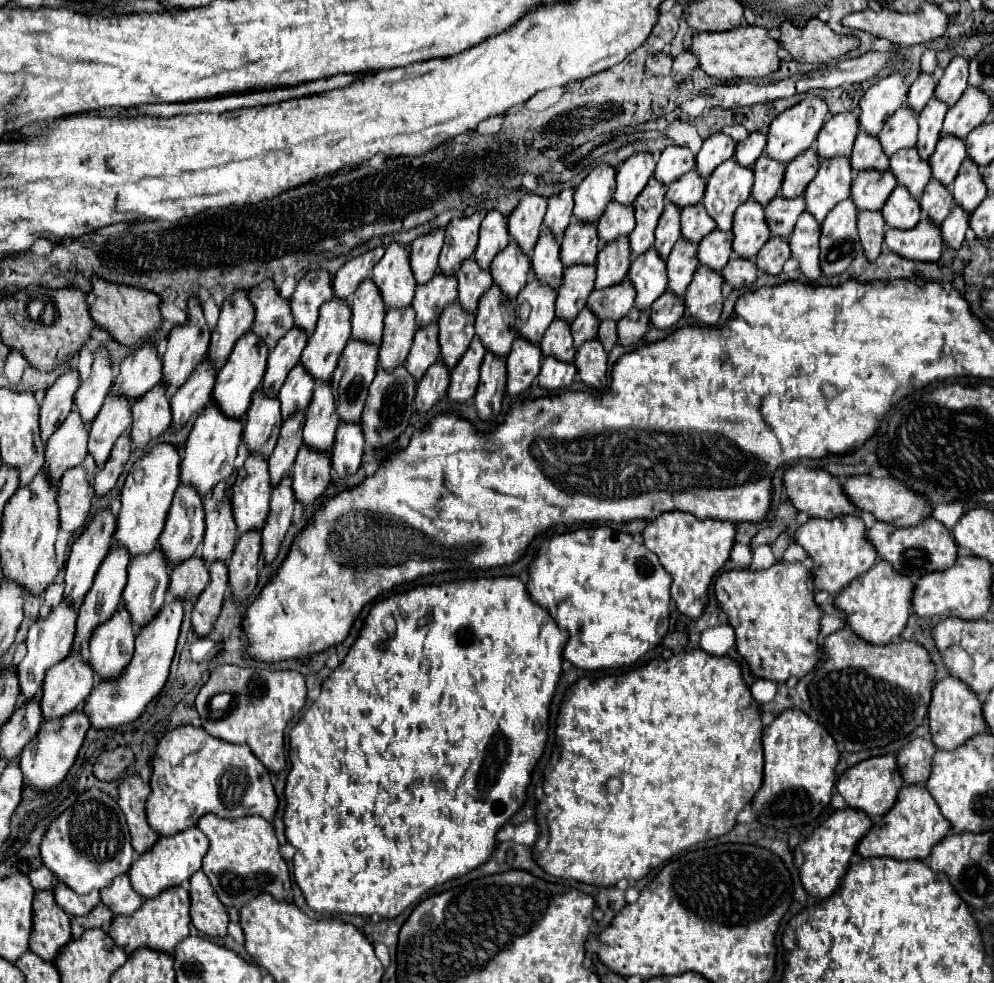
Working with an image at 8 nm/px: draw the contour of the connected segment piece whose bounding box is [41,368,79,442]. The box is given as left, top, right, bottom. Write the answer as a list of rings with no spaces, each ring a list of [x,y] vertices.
[[[67,370],[61,374],[45,392],[41,402],[41,440],[47,442],[49,436],[59,428],[59,424],[67,418],[73,406],[73,396],[79,388],[79,372]]]

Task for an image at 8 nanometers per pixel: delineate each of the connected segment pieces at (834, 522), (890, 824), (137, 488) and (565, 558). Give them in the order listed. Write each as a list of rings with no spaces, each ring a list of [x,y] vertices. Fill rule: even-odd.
[[[855,514],[837,516],[831,520],[811,518],[809,522],[801,524],[795,532],[795,542],[807,552],[813,560],[815,568],[811,570],[811,584],[815,590],[827,590],[829,594],[839,594],[845,584],[855,580],[857,576],[865,574],[877,560],[875,548],[865,538],[865,524]]]
[[[913,784],[913,786],[903,786],[897,794],[897,800],[893,808],[881,816],[873,828],[859,840],[855,852],[861,858],[895,858],[895,860],[927,860],[931,848],[945,838],[949,832],[949,822],[941,816],[937,802],[933,796],[927,792],[925,786]]]
[[[159,444],[143,454],[133,466],[121,488],[121,510],[117,518],[115,540],[129,548],[129,554],[147,554],[155,548],[163,530],[175,488],[181,476],[181,456],[173,444]]]
[[[607,526],[579,528],[579,530],[573,530],[573,532],[553,534],[545,542],[541,542],[535,556],[533,556],[533,562],[529,564],[529,580],[527,580],[527,592],[529,592],[531,600],[535,604],[539,604],[541,608],[545,608],[549,612],[549,616],[557,622],[557,626],[561,626],[563,630],[569,632],[569,640],[563,646],[563,658],[569,660],[573,666],[577,666],[581,670],[605,670],[605,668],[633,666],[639,658],[643,658],[649,650],[653,650],[663,640],[663,636],[667,634],[667,628],[669,628],[669,604],[671,604],[669,586],[671,586],[671,576],[665,572],[665,568],[661,566],[661,562],[657,560],[657,556],[653,552],[649,552],[643,544],[635,542],[635,538],[631,534],[617,532],[617,530],[607,528]]]

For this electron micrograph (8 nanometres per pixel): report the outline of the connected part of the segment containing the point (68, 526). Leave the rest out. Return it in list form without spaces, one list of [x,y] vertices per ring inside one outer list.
[[[85,456],[85,460],[77,466],[65,472],[59,480],[59,516],[61,516],[61,530],[67,534],[77,532],[91,510],[93,502],[93,480],[95,480],[97,464],[93,456]]]

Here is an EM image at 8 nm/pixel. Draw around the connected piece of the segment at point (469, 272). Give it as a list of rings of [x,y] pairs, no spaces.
[[[469,258],[465,264],[461,264],[461,268],[457,268],[455,276],[459,280],[459,304],[465,310],[473,312],[477,308],[481,294],[489,290],[493,284],[491,272],[477,268],[477,262]]]

